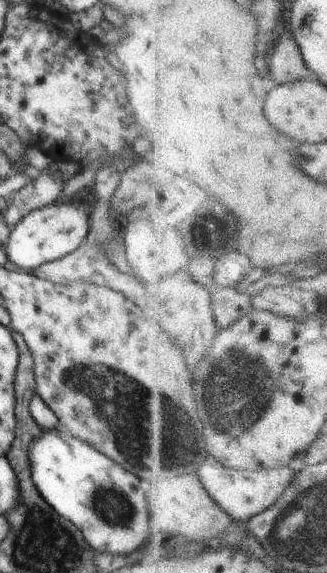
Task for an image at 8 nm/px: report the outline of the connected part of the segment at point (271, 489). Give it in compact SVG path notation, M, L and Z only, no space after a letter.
M211 455L198 474L210 495L230 513L236 522L244 521L246 523L276 505L289 490L292 482L297 478L298 472L288 466L265 470L239 470L229 468L222 463L222 460Z

